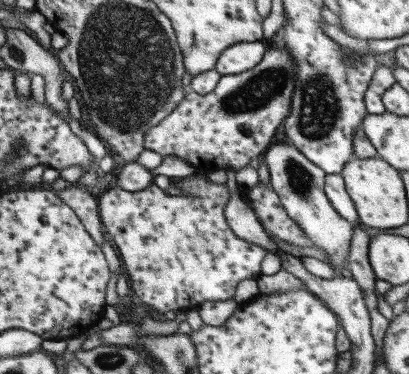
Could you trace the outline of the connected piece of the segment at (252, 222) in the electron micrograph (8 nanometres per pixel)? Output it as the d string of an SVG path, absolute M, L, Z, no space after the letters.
M227 170L227 174L233 196L227 202L225 215L231 229L239 238L254 245L267 247L269 251L278 254L281 250L269 237L253 207L239 196L240 186L235 181L236 170Z

